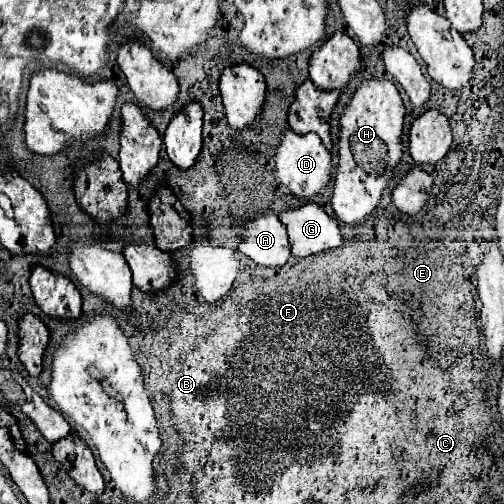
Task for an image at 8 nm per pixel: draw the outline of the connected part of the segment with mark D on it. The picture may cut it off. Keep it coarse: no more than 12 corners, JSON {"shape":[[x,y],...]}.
{"shape":[[282,136],[276,172],[302,200],[320,200],[332,154],[320,136]]}

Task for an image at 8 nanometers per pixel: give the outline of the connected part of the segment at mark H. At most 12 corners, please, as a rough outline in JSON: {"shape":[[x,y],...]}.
{"shape":[[364,82],[340,118],[338,220],[370,216],[402,158],[404,102]]}

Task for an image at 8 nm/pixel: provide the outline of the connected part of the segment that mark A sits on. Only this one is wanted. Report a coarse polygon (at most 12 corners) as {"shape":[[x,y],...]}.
{"shape":[[278,216],[250,220],[238,250],[256,264],[284,266],[290,242]]}

